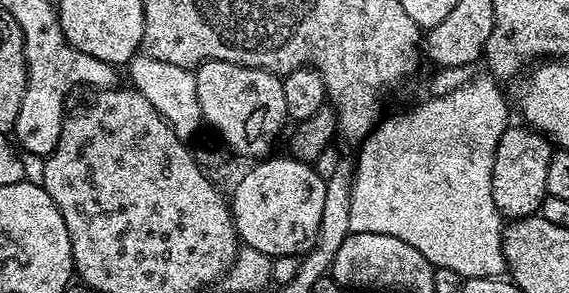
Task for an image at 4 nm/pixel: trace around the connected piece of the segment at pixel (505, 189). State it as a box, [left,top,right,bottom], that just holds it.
[492,125,552,221]

